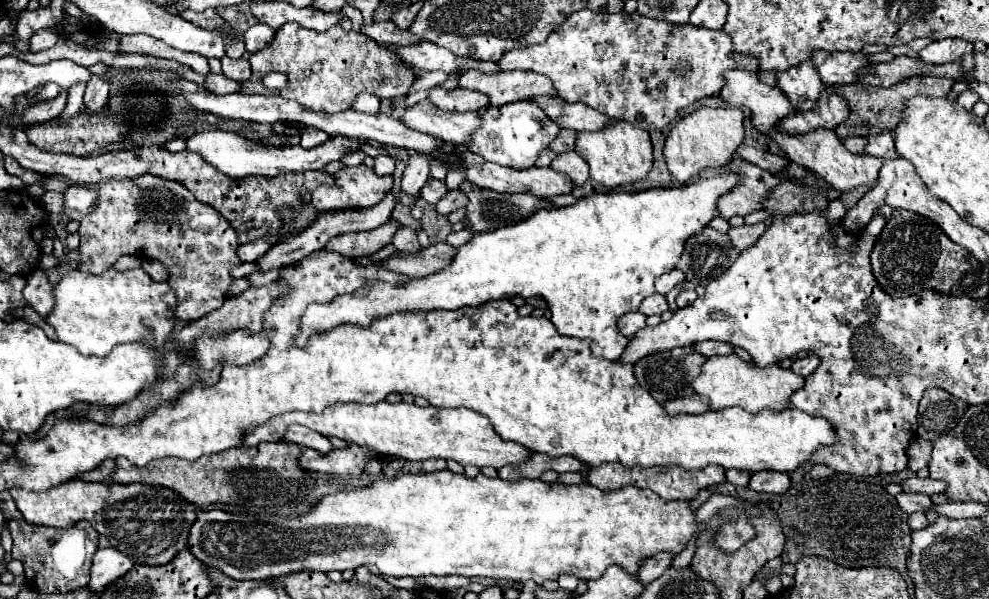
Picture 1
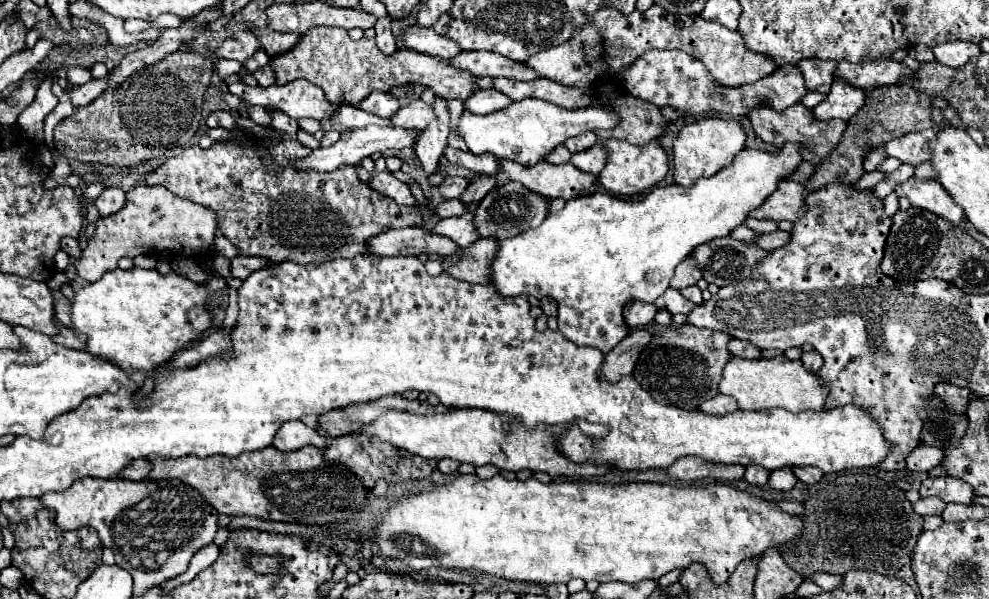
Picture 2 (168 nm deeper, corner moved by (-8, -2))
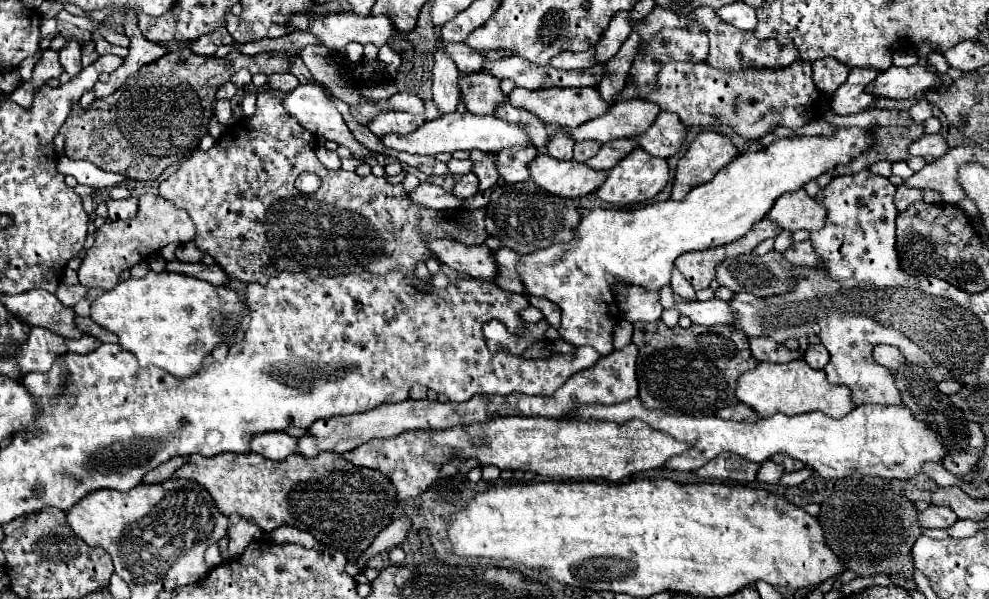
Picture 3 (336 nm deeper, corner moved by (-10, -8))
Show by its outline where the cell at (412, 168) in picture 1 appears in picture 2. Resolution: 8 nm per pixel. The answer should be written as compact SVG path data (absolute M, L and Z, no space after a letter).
M436 97L434 107L436 107L436 111L440 111L440 123L432 123L432 127L426 127L420 133L420 137L416 141L416 147L414 147L426 175L432 175L432 173L438 171L438 159L442 155L442 149L446 147L448 123L450 123L446 101Z

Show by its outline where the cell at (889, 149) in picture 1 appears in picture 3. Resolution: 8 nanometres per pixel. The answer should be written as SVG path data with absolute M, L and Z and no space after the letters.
M940 133L938 135L924 135L922 139L918 139L910 145L910 155L920 155L920 157L938 159L946 151L948 151L948 143Z

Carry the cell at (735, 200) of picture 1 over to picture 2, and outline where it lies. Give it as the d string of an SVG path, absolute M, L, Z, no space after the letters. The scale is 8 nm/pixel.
M780 181L776 191L756 209L750 211L750 217L770 219L770 221L796 221L804 215L804 187L794 181Z

